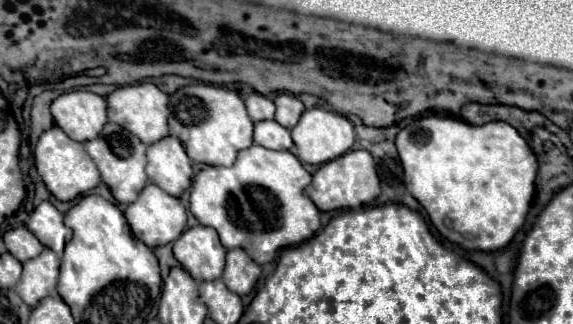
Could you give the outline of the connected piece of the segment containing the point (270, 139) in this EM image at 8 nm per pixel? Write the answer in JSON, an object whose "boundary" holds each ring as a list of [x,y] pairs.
{"boundary":[[[264,120],[254,124],[254,142],[270,150],[290,150],[294,146],[290,138],[290,130],[276,124],[274,120],[270,122]]]}

